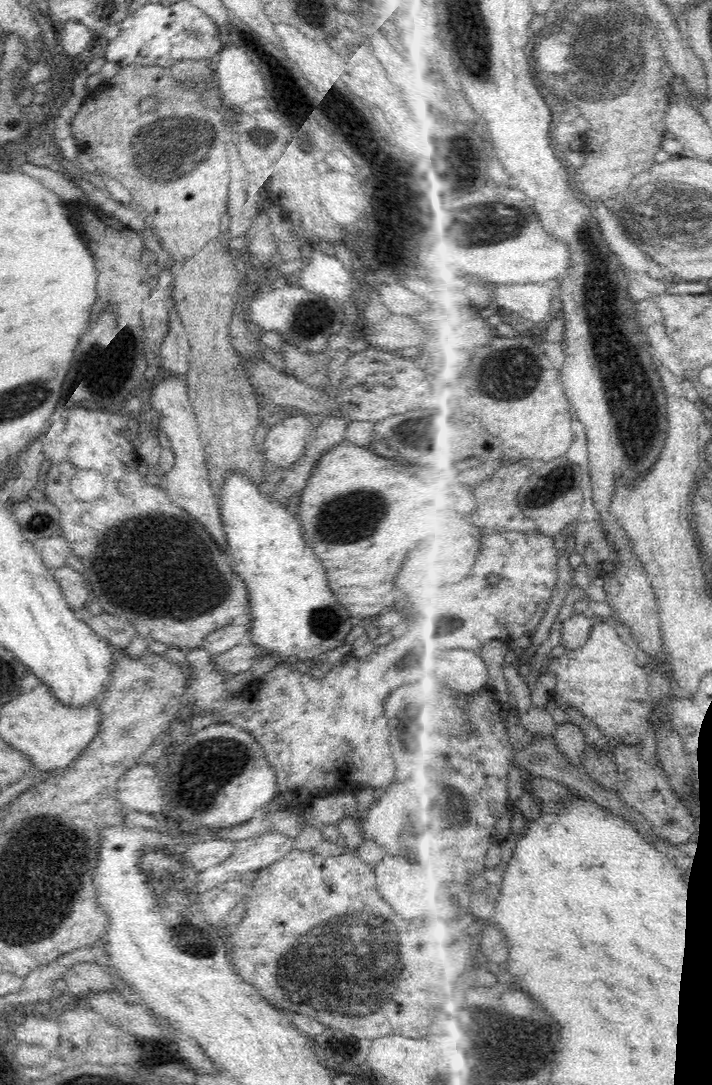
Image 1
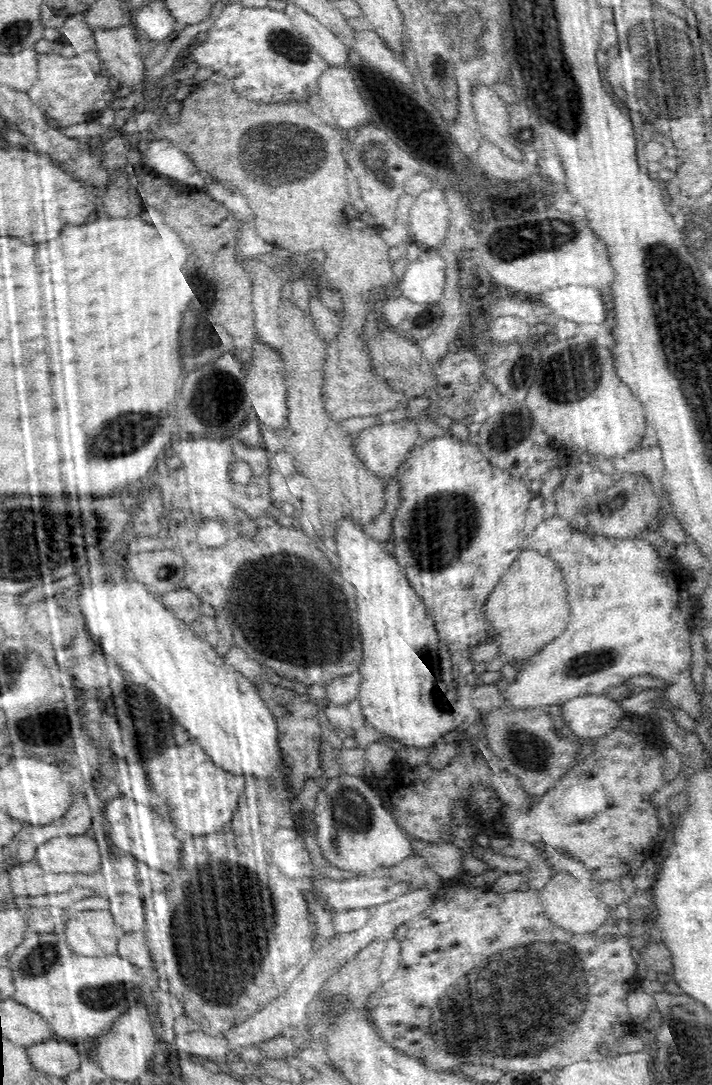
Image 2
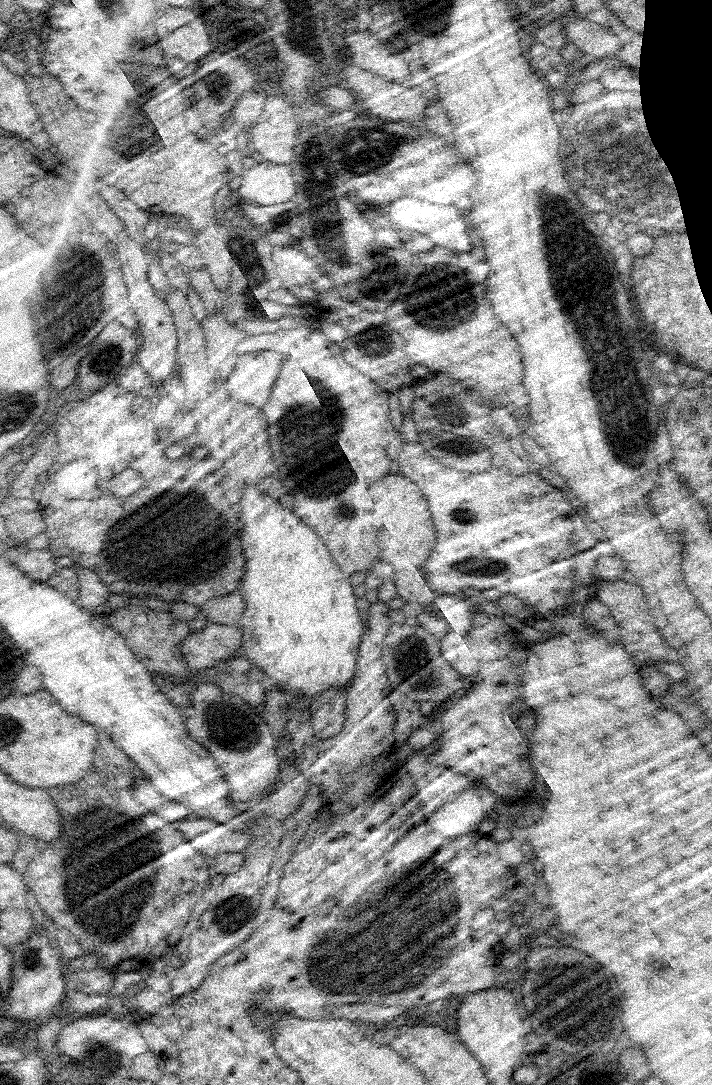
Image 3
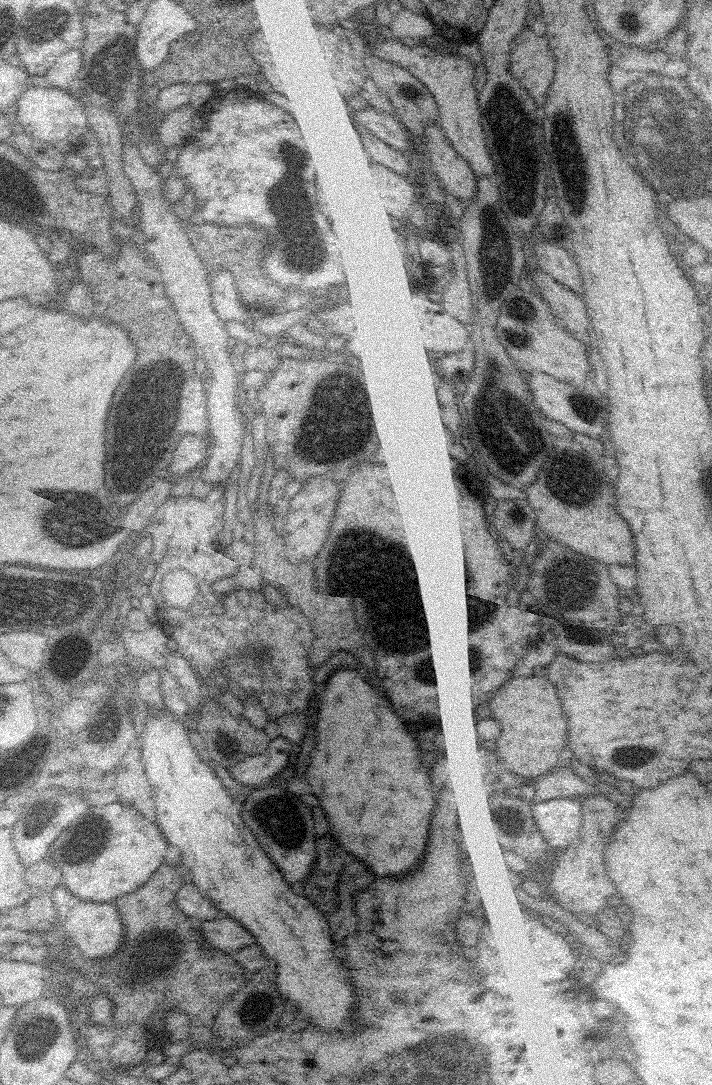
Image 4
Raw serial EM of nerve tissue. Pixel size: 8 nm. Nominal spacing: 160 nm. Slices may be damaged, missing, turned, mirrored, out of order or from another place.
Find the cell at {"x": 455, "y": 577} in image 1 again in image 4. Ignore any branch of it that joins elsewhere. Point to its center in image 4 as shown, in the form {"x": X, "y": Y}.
{"x": 534, "y": 733}

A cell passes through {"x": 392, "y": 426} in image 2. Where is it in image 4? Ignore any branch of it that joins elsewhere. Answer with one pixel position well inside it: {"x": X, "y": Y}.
{"x": 310, "y": 514}

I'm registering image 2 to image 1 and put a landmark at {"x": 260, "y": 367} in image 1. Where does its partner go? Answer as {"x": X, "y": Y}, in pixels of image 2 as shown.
{"x": 373, "y": 375}

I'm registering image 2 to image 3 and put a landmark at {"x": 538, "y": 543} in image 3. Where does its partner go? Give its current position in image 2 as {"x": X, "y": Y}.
{"x": 663, "y": 614}

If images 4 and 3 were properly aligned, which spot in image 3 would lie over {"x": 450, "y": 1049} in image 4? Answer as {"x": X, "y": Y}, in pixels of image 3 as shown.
{"x": 408, "y": 890}

